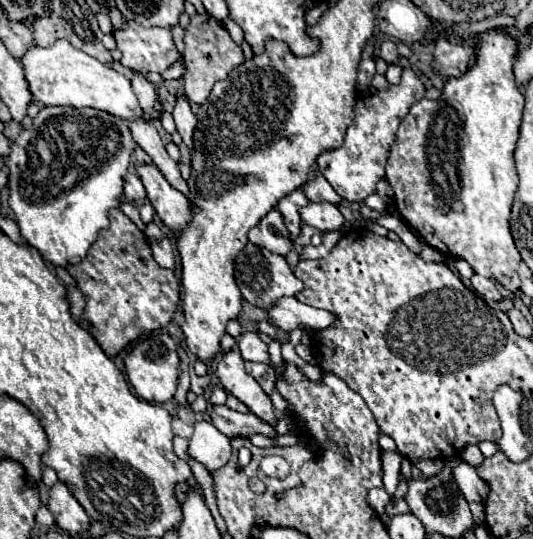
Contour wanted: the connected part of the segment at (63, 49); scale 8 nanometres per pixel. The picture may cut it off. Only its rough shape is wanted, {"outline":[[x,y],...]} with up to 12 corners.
{"outline":[[57,40],[21,60],[35,100],[143,116],[123,74]]}

